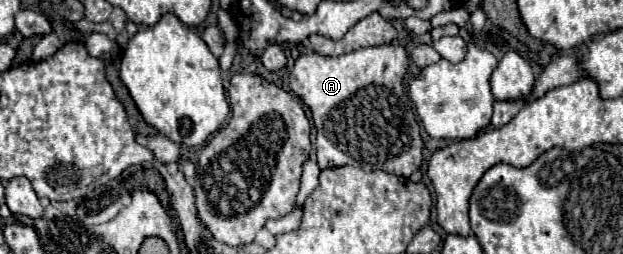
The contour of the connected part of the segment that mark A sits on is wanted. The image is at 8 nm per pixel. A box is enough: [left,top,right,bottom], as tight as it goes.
[289,44,423,178]

